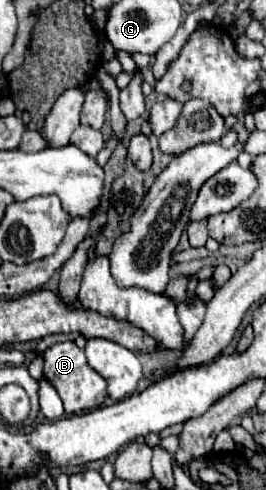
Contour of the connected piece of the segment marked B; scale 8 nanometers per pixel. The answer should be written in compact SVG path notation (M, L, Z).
M72 341L54 343L44 351L44 379L48 379L52 387L58 391L68 415L96 409L106 399L106 381L94 369L90 369L84 351L76 347Z

